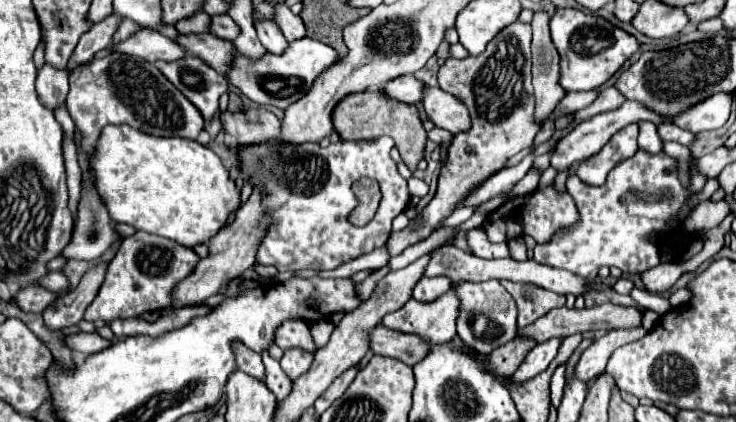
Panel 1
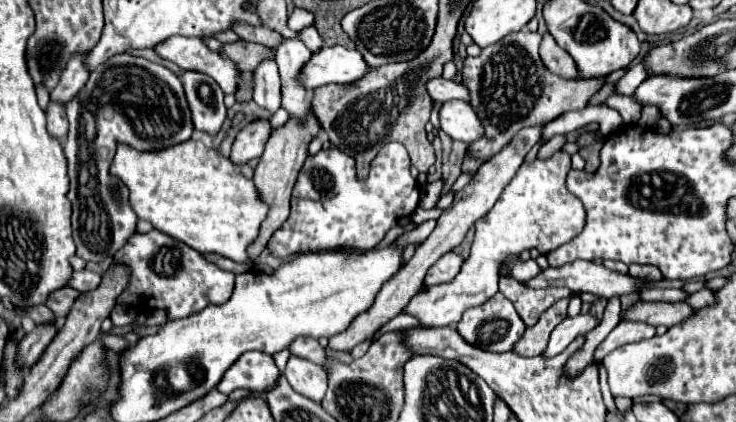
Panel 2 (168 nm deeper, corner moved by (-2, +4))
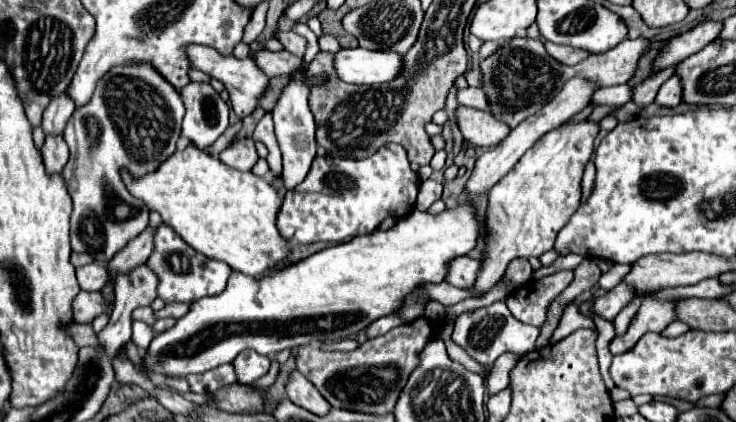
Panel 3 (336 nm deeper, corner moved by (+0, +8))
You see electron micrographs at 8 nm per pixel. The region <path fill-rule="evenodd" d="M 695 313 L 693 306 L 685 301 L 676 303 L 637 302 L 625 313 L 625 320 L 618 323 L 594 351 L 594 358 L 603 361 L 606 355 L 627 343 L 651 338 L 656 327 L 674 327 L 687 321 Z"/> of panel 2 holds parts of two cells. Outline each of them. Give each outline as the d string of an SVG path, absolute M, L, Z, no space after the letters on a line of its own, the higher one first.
M685 301L676 303L637 302L625 313L625 320L641 321L653 325L654 328L665 325L674 327L687 321L695 313L693 306Z
M623 320L598 344L594 351L594 358L598 362L603 361L606 355L622 345L651 338L655 333L656 329L653 325L641 321Z

